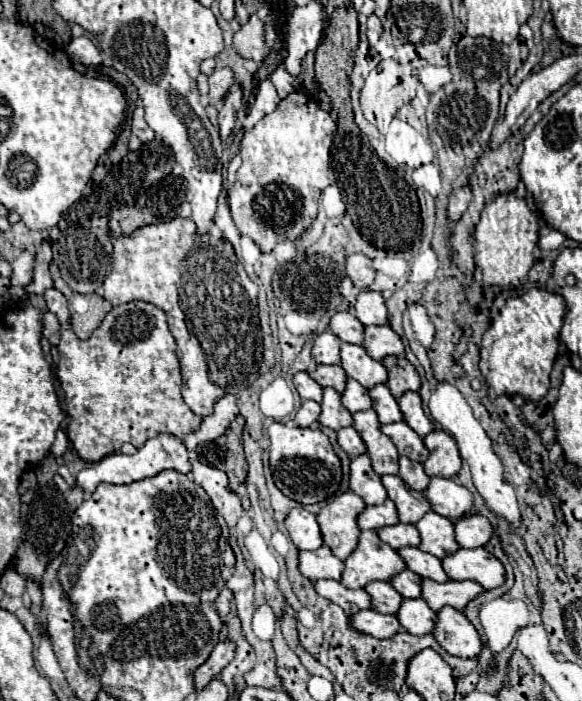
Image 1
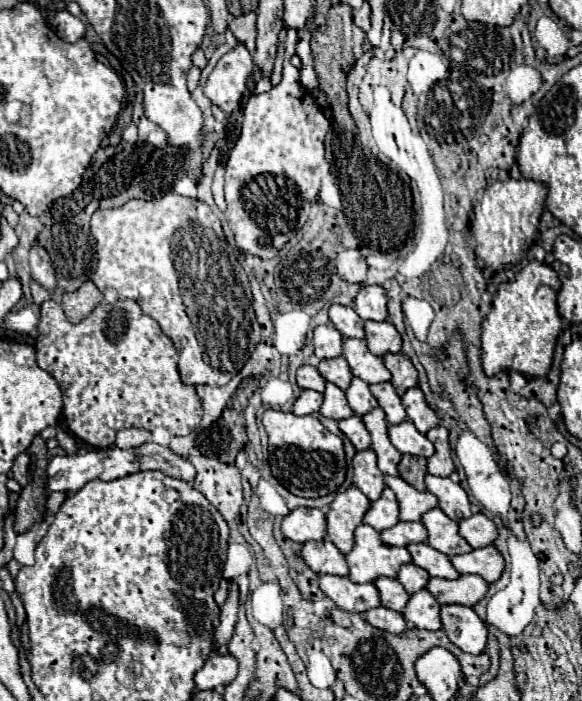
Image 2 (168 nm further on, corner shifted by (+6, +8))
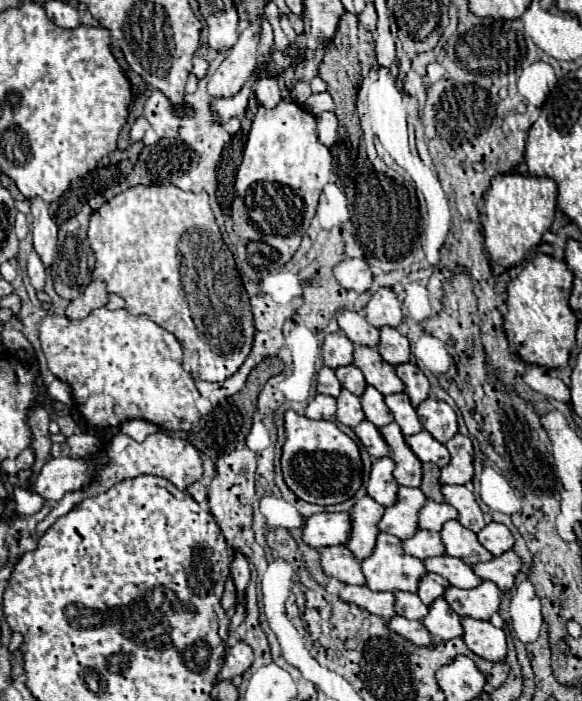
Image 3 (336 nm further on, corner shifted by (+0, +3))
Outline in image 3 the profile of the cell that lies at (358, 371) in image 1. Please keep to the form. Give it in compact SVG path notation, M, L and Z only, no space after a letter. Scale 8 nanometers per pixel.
M354 347L354 365L364 373L366 383L376 387L382 395L402 393L404 383L398 379L394 367L382 359L378 349L372 347Z

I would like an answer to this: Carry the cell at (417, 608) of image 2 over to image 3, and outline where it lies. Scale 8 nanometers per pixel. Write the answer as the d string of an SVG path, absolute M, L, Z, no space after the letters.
M436 599L430 605L426 619L422 619L424 627L438 639L448 641L454 637L462 637L462 619L460 615L446 603L446 599Z

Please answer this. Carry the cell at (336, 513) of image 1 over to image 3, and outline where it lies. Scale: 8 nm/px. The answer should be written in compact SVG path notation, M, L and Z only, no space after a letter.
M366 495L352 507L350 515L352 515L352 531L350 541L346 545L356 555L358 561L364 561L366 557L372 555L376 547L376 537L380 533L378 521L384 515L384 507Z

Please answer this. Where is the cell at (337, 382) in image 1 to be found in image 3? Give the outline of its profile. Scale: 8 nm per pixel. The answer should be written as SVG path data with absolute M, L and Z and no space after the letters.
M346 365L346 367L338 367L336 369L336 377L338 381L356 397L360 397L366 389L366 379L362 375L362 371L356 365Z

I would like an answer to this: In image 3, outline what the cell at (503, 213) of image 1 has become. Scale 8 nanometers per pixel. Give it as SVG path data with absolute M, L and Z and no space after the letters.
M520 173L492 177L492 185L484 195L484 237L490 259L502 267L520 265L524 261L524 253L530 247L540 245L542 235L550 229L556 213L556 195L556 181L550 177Z

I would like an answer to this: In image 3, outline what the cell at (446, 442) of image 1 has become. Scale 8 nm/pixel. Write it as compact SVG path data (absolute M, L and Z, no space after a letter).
M454 435L446 449L450 451L450 463L442 467L440 481L444 485L466 485L474 477L474 449L472 441L466 435Z

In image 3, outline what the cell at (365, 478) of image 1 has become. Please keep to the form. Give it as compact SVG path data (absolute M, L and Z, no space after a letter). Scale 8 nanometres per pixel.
M382 457L372 465L372 473L368 481L368 495L384 507L394 505L398 495L398 483L392 471L394 471L394 461L390 457Z

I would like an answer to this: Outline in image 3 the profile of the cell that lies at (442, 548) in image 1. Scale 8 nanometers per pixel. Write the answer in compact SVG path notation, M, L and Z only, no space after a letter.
M448 521L442 527L440 537L446 545L446 555L458 557L468 565L476 565L492 559L492 553L480 545L476 533L462 527L458 521Z

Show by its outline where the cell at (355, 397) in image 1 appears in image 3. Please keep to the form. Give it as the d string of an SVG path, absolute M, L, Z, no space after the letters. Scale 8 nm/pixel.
M368 385L366 391L364 391L364 395L360 397L360 401L362 401L362 409L364 409L366 419L372 421L376 427L384 427L384 425L388 425L388 423L394 421L390 409L384 403L384 395L378 389L374 389L374 387Z

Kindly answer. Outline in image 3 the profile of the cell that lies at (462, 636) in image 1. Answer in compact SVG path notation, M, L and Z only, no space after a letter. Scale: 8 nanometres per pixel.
M462 617L464 641L468 649L488 661L504 661L506 657L506 635L502 629L494 627L490 621L478 621L470 617Z

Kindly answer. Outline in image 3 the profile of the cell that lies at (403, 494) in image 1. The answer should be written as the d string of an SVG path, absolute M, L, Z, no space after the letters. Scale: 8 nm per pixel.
M426 501L426 505L420 511L420 529L442 531L442 525L450 519L456 519L456 517L458 517L458 511L452 505Z

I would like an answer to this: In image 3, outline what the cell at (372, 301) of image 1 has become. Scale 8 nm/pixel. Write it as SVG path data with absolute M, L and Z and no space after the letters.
M382 287L372 295L372 299L368 301L364 313L366 313L368 323L378 327L378 329L384 327L384 325L398 327L404 321L402 303L398 301L396 293L388 287Z

